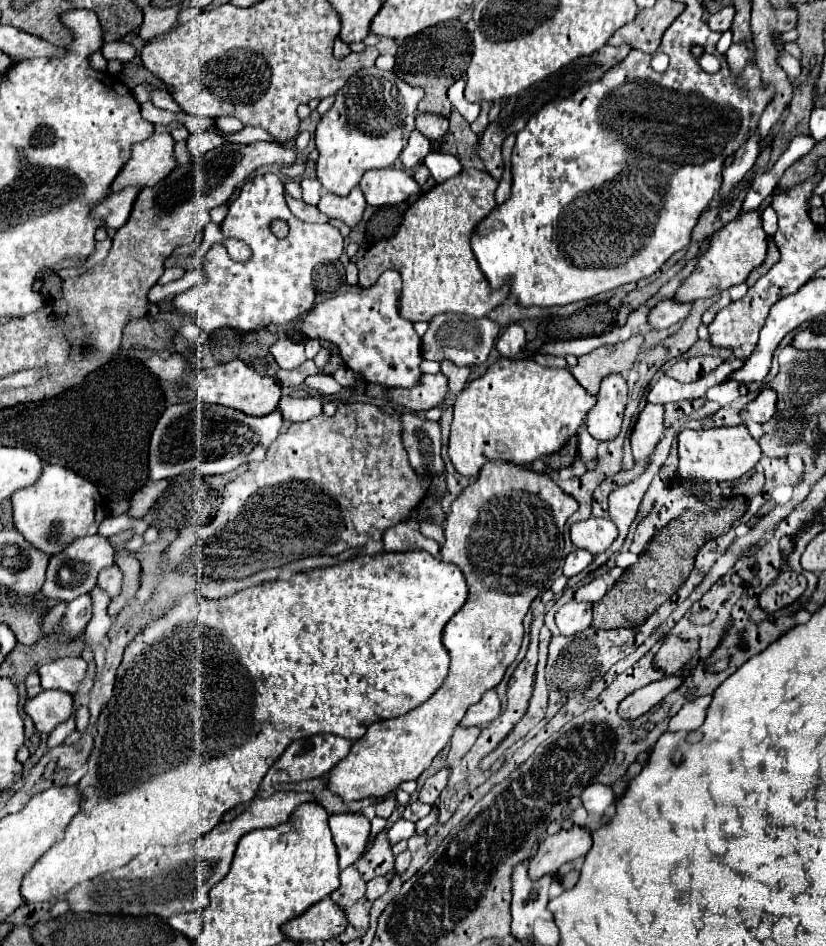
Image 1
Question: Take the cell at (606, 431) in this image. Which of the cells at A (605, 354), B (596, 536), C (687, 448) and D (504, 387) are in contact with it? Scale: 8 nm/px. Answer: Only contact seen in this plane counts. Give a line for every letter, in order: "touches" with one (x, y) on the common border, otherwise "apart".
A: touches (605, 376)
B: apart
C: apart
D: touches (589, 410)

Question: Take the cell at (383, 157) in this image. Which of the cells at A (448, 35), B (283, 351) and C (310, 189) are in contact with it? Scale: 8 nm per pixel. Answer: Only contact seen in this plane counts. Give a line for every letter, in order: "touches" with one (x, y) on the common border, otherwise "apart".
A: touches (411, 86)
B: apart
C: touches (320, 183)

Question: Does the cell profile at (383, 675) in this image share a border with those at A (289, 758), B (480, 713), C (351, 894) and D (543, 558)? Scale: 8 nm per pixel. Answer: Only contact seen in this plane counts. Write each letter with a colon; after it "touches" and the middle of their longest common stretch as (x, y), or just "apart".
A: touches (303, 738)
B: apart
C: apart
D: touches (442, 644)

